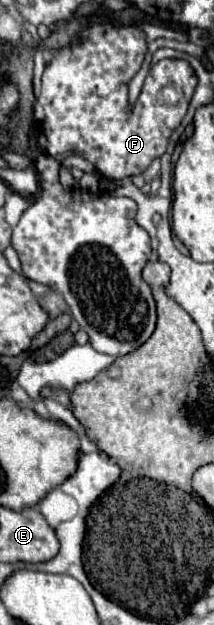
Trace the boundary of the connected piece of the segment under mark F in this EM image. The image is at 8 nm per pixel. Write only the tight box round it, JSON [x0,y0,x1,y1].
[35,18,197,180]

